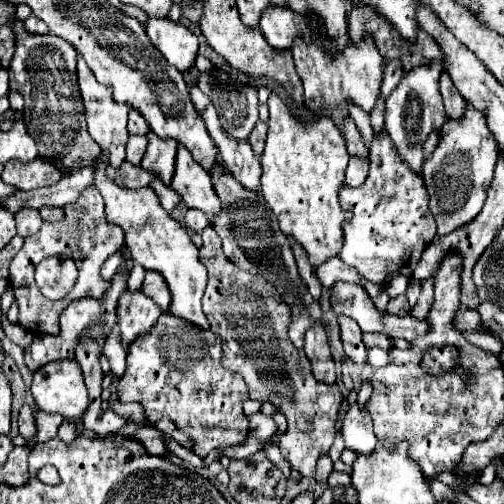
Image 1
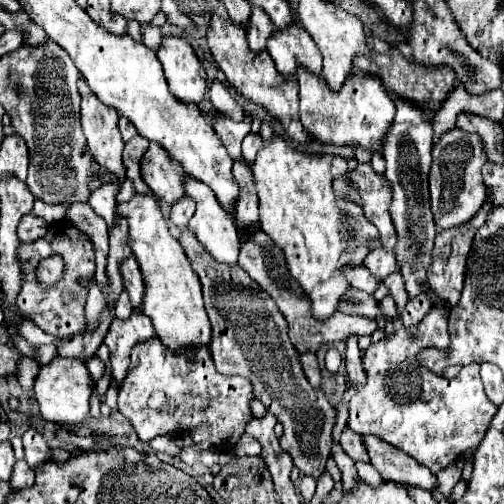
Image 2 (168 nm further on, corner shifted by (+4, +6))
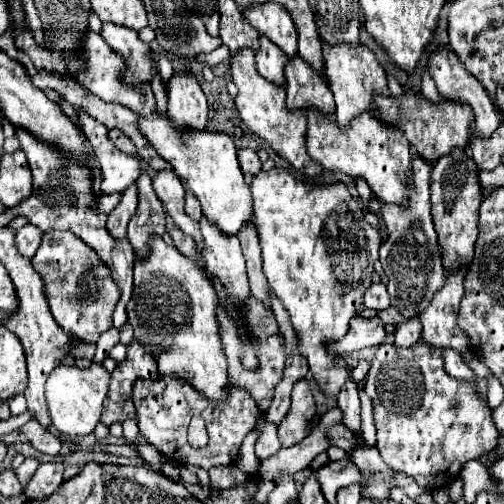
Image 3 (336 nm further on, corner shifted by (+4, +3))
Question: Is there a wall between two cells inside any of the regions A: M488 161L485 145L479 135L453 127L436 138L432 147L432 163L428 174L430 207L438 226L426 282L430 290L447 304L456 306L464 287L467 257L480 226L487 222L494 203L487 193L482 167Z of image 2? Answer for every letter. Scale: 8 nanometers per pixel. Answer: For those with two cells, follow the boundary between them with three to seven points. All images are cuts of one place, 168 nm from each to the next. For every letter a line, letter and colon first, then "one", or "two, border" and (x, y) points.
A: two, border (488, 195), (470, 220), (451, 228), (438, 229)

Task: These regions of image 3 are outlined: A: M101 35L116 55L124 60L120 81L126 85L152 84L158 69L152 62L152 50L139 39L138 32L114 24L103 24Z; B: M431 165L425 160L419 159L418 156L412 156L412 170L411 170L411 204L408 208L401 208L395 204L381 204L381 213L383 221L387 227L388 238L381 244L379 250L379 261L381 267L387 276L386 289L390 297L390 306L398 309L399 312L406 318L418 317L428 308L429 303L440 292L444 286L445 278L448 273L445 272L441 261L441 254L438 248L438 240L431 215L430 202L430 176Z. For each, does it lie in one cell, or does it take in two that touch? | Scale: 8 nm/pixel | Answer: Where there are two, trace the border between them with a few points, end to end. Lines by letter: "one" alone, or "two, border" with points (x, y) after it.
A: one
B: one

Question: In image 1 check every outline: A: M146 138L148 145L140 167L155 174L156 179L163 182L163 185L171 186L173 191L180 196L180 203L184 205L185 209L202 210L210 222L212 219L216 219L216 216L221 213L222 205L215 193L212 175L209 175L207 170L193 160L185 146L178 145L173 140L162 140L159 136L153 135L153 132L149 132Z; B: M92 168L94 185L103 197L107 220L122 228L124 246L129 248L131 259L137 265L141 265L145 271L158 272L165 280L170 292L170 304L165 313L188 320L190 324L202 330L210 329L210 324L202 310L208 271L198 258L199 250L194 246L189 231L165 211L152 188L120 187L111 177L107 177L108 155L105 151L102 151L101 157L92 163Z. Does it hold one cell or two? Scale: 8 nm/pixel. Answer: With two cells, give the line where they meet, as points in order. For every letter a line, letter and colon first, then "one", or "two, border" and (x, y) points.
A: two, border (178, 145), (174, 165), (170, 185)
B: one

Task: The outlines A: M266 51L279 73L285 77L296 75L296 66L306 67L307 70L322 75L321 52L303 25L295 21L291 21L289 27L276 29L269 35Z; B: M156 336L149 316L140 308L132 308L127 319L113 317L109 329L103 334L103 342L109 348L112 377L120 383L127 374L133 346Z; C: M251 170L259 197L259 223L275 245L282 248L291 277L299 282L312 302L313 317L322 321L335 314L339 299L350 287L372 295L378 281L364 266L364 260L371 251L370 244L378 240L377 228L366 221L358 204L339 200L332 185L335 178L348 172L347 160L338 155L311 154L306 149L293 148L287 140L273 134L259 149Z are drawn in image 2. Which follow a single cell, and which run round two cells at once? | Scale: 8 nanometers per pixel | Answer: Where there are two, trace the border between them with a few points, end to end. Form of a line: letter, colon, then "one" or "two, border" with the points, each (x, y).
A: one
B: one
C: two, border (363, 265), (346, 264), (340, 270), (350, 286)

